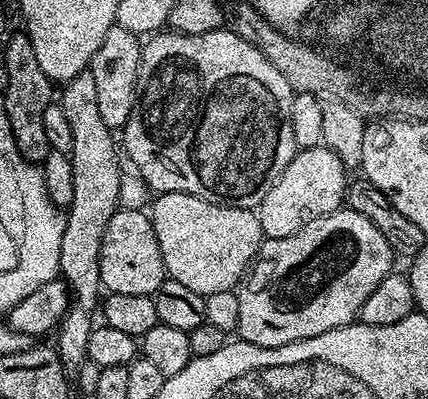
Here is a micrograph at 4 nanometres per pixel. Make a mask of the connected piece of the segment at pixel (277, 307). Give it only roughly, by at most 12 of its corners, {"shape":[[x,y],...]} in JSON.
{"shape":[[340,207],[264,240],[238,340],[281,347],[352,324],[397,254]]}

